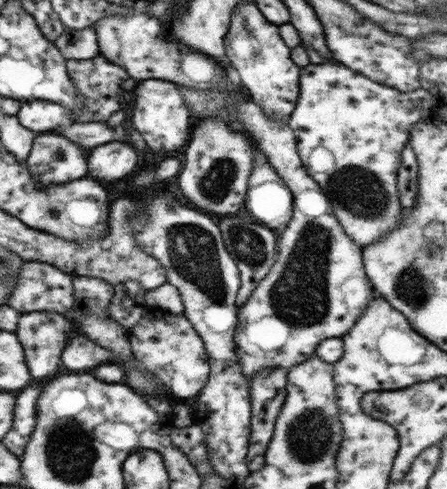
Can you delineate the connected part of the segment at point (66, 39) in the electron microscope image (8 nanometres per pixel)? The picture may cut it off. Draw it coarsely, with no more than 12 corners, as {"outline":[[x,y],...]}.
{"outline":[[95,25],[65,27],[53,42],[67,60],[101,55]]}

